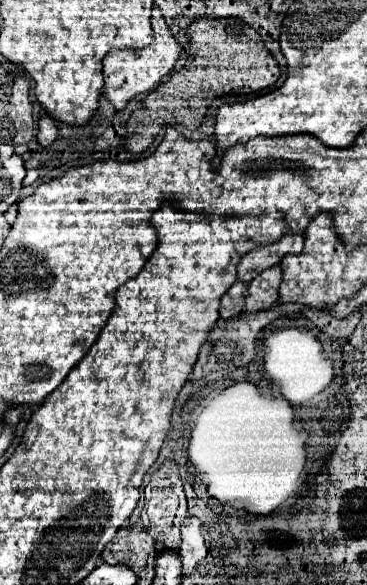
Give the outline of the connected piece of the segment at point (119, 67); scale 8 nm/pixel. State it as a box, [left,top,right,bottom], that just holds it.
[103,17,181,111]

